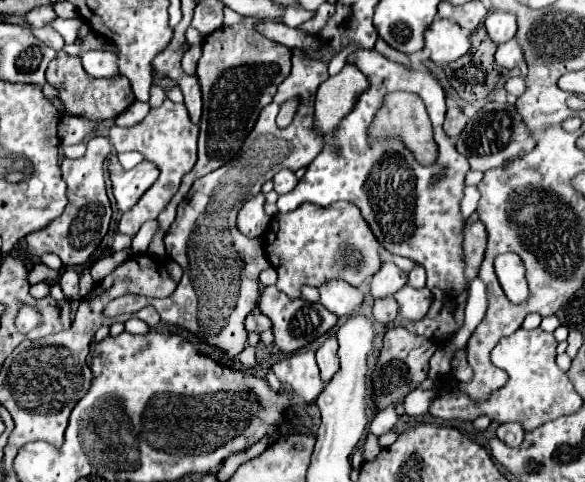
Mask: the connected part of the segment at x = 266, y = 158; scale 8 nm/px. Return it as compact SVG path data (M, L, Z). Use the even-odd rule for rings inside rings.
M294 52L290 76L278 86L272 104L268 104L260 112L258 124L254 126L260 128L252 134L256 136L256 148L242 152L238 160L232 160L230 164L224 164L222 168L206 174L204 178L198 178L192 184L188 198L180 208L180 214L176 216L164 238L168 256L176 260L184 270L174 294L162 300L152 300L144 296L122 296L106 306L106 316L118 316L126 312L134 314L146 304L152 304L162 320L166 320L168 324L184 326L208 344L222 348L230 358L244 350L248 338L244 318L258 304L258 276L262 270L270 268L270 262L266 260L260 238L248 238L238 232L236 214L246 200L260 192L266 180L272 180L278 170L290 168L292 172L296 172L308 166L320 154L322 140L320 136L314 136L310 122L314 114L316 90L324 82L324 78L328 78L328 72L322 62L304 58L300 52ZM292 98L300 100L298 114L288 128L280 130L276 126L276 116L280 112L280 106Z

